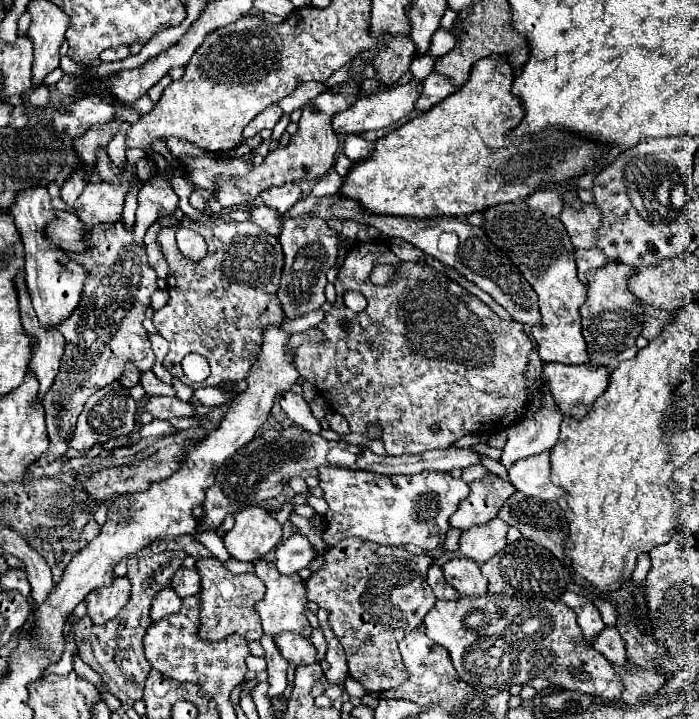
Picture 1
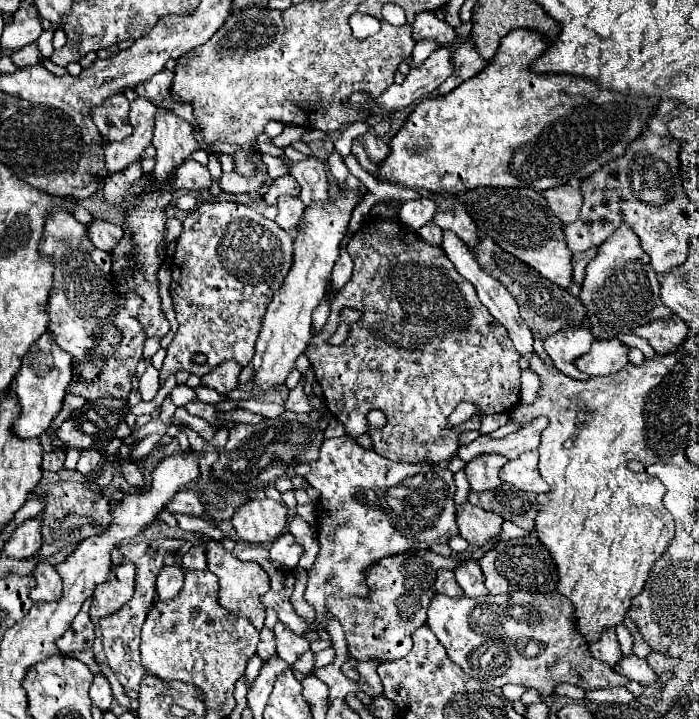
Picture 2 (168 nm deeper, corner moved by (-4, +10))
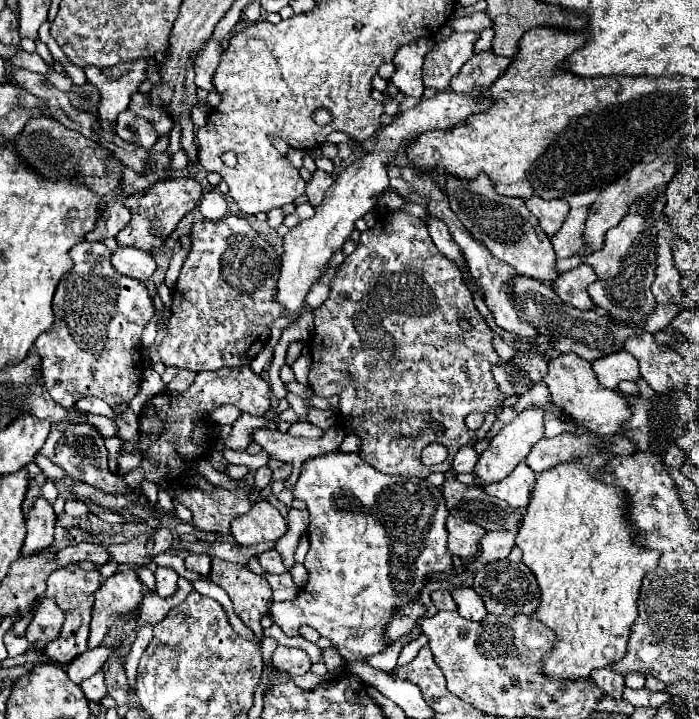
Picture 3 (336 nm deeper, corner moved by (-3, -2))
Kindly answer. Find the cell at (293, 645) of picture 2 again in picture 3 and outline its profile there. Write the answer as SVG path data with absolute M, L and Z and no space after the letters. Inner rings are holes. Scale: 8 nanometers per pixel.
M277 646L273 652L273 666L277 670L289 672L289 674L307 674L311 668L311 660L307 656L307 652L299 650L299 648L287 648L287 646Z

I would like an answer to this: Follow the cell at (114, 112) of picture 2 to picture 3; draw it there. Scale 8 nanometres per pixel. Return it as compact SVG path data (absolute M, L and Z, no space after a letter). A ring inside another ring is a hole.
M129 109L118 115L116 133L125 142L133 142L143 148L151 148L159 140L153 122L133 114Z

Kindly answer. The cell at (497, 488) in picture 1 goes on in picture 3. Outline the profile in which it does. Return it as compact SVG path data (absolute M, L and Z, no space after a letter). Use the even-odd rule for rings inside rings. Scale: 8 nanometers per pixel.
M529 406L523 412L519 412L519 416L509 422L487 446L487 450L483 452L483 456L479 458L477 466L475 466L475 476L479 478L479 484L489 484L489 482L497 482L501 478L505 478L509 472L513 472L513 468L525 460L525 456L529 454L529 450L533 448L533 444L537 444L537 440L543 438L543 418L545 418L545 410L539 406Z

